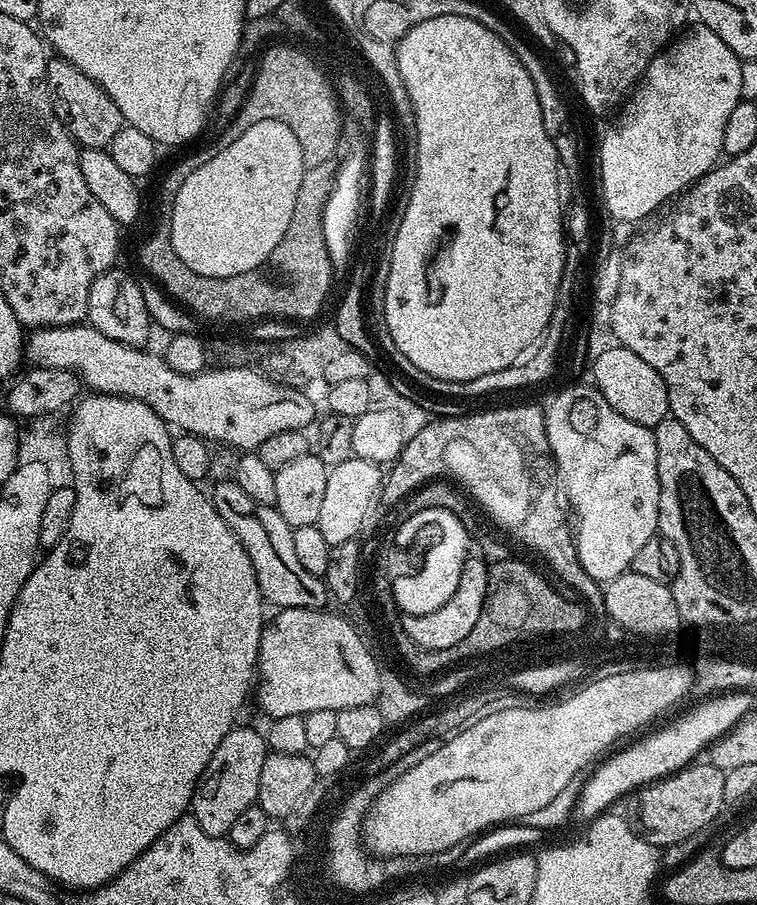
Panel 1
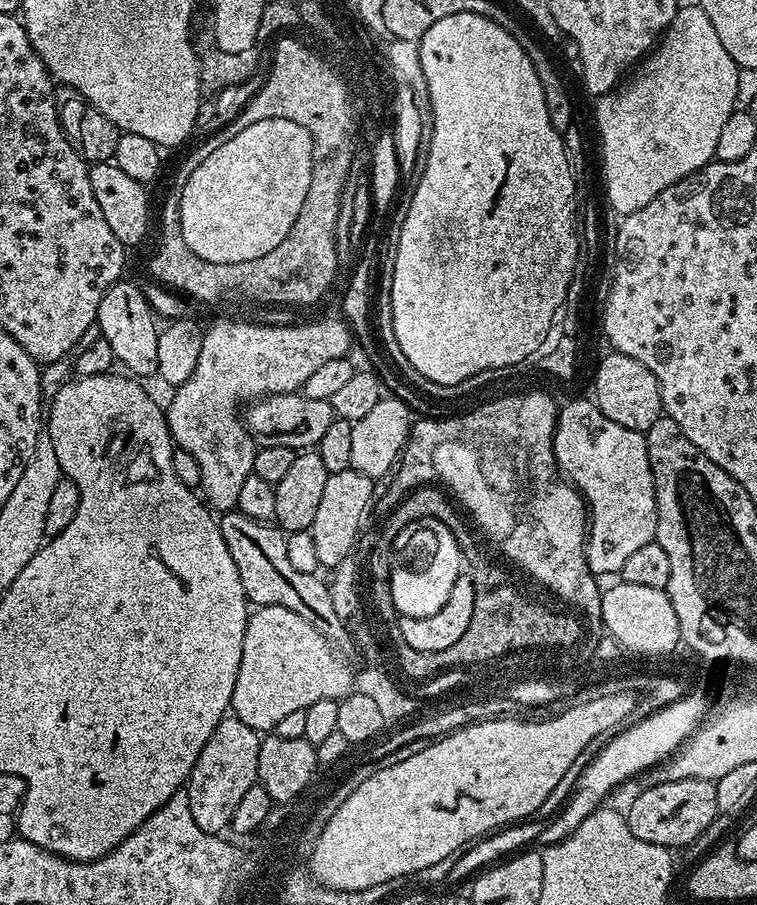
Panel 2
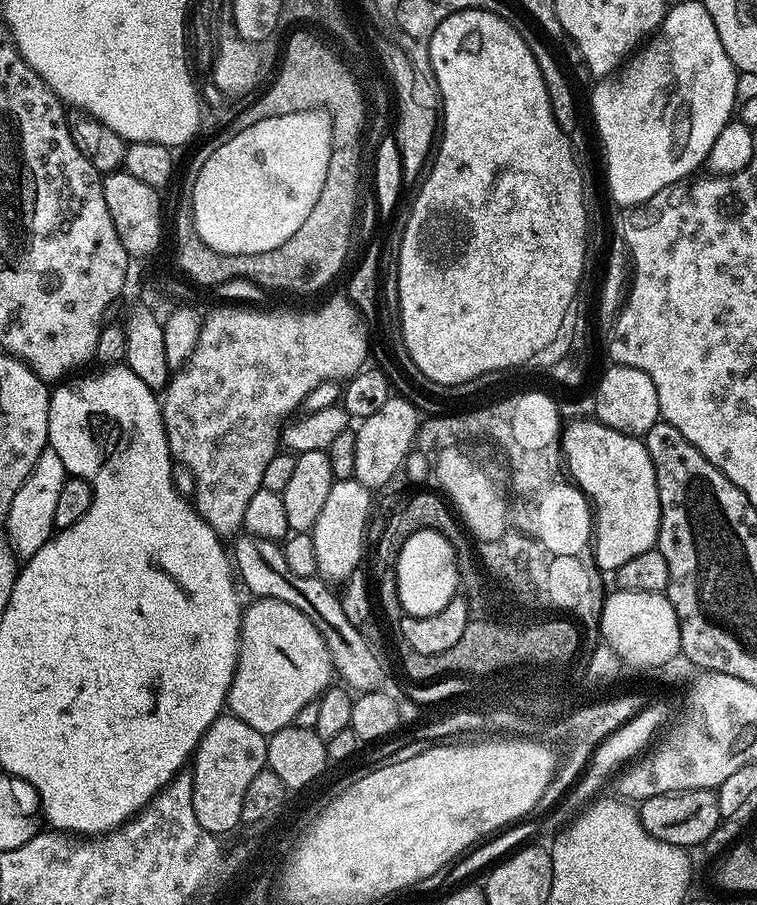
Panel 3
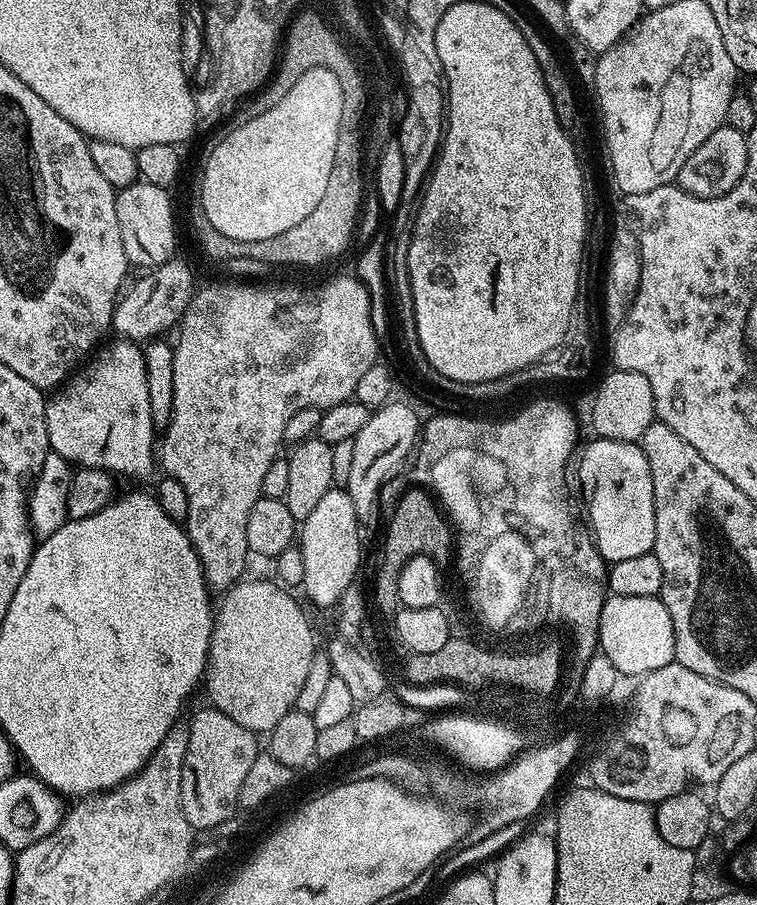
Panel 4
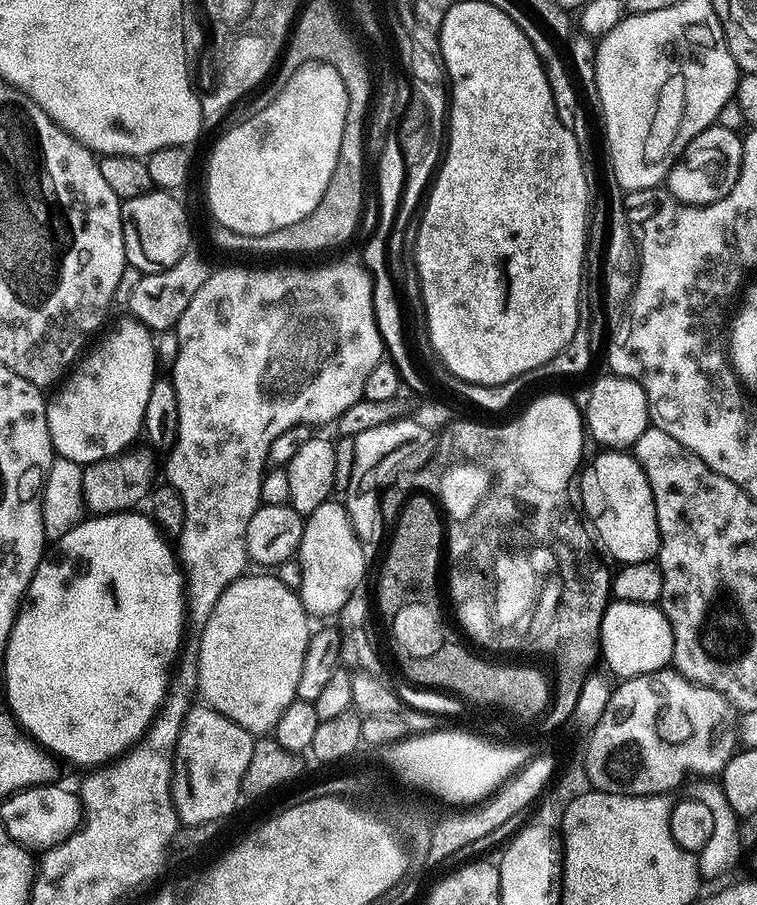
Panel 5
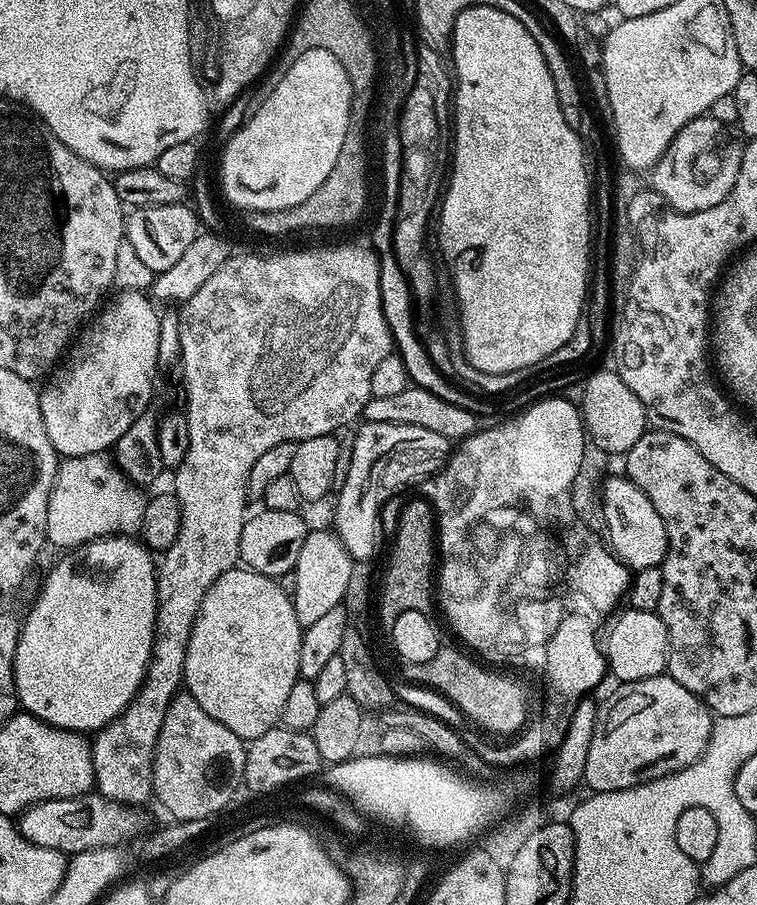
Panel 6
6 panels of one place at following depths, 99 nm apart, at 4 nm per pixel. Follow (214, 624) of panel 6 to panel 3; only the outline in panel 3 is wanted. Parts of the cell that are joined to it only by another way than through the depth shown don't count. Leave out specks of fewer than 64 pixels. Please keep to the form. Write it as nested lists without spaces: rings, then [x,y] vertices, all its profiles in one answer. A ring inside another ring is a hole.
[[[256,598],[251,602],[240,617],[240,652],[226,708],[246,726],[271,734],[289,727],[301,708],[328,689],[334,669],[322,634],[306,614],[281,600]]]

